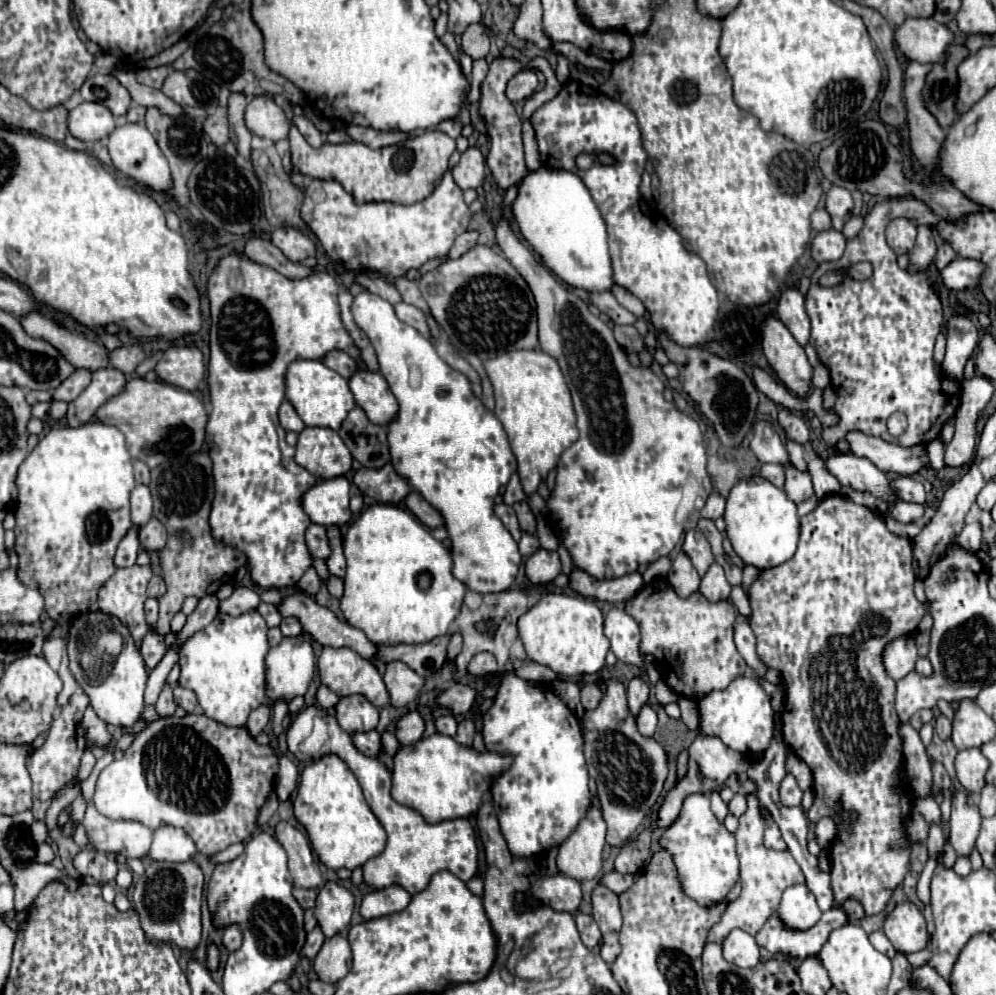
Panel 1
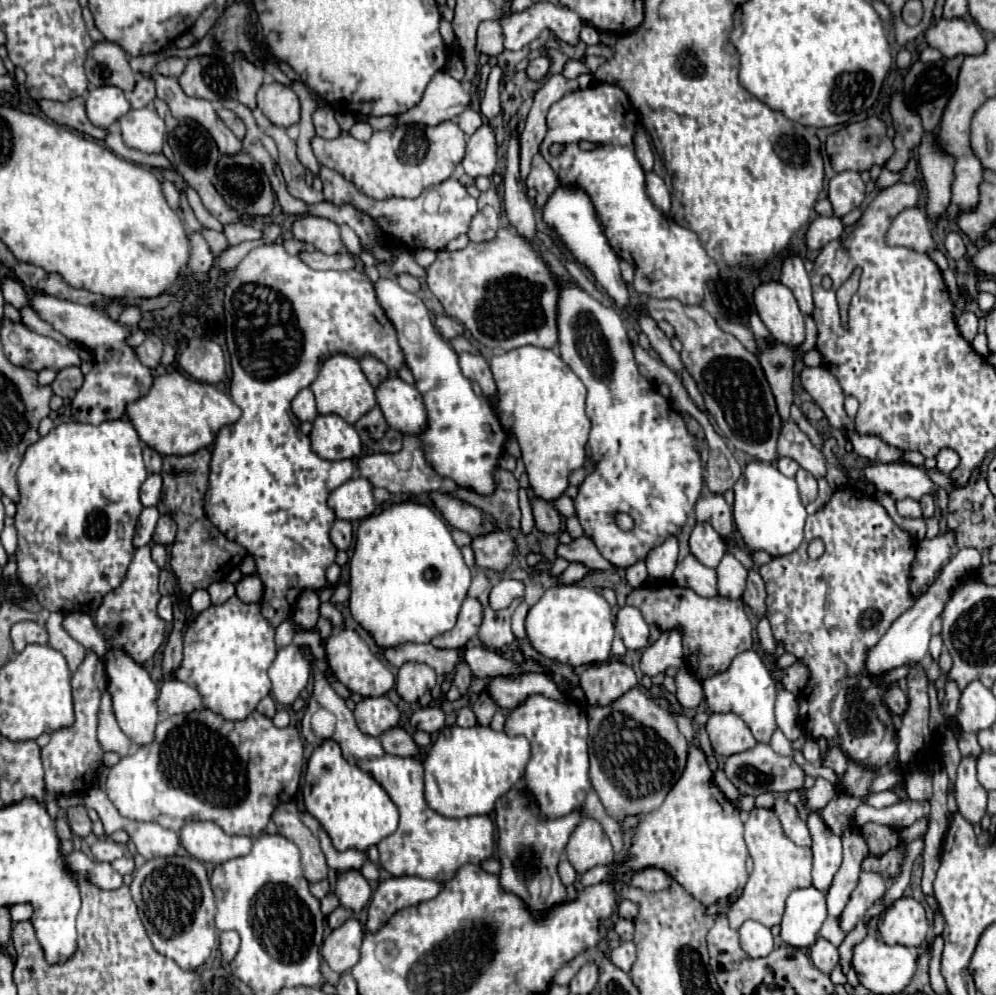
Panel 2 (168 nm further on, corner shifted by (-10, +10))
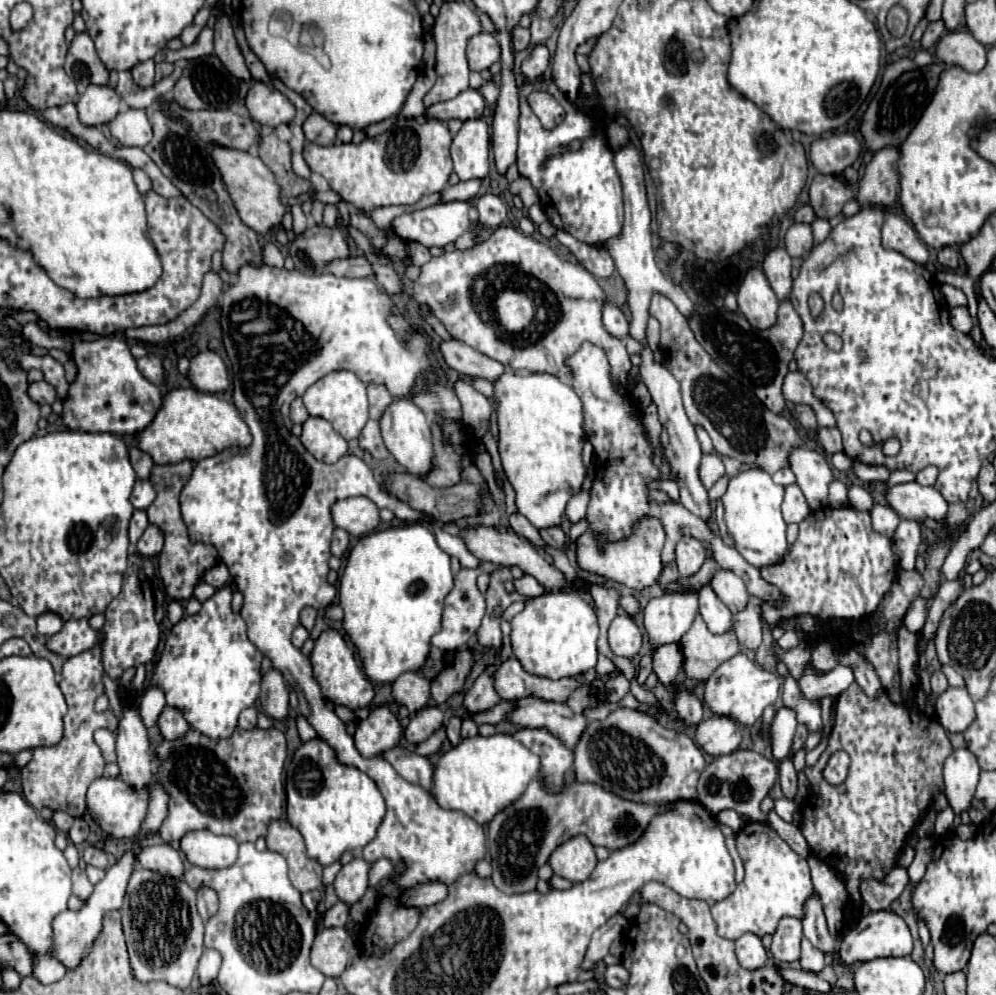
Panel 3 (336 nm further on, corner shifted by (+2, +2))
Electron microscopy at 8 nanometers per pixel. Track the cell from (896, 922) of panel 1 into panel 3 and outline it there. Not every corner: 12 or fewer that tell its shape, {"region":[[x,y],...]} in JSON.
{"region":[[889,910],[869,912],[841,944],[843,966],[909,956],[911,932]]}

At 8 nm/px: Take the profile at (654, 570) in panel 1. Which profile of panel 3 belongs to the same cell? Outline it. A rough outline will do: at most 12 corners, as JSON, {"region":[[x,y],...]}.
{"region":[[643,518],[631,538],[597,548],[587,530],[577,538],[585,572],[633,590],[661,576],[665,530]]}

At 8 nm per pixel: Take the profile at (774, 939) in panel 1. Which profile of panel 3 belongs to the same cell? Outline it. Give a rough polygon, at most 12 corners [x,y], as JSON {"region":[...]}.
{"region":[[897,866],[883,880],[859,886],[869,910],[887,910],[907,884],[907,870]]}

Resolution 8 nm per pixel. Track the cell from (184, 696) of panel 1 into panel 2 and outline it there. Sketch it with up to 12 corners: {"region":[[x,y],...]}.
{"region":[[163,682],[157,704],[169,716],[203,708],[199,692]]}

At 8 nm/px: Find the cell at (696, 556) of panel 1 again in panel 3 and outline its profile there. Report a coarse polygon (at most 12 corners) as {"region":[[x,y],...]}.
{"region":[[691,536],[675,548],[681,578],[689,578],[705,564],[707,554]]}

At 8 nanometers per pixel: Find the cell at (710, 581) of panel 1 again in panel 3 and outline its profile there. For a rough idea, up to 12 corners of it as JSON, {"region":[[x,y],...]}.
{"region":[[717,570],[711,588],[731,610],[747,606],[749,592],[731,570]]}

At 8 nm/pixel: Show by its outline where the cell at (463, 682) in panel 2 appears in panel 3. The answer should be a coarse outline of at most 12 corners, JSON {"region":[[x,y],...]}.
{"region":[[455,714],[447,722],[447,738],[451,744],[459,744],[461,716]]}

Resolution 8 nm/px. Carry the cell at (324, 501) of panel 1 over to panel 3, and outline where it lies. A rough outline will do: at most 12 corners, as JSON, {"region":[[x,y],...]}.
{"region":[[365,496],[331,506],[333,524],[351,536],[379,526],[379,510]]}

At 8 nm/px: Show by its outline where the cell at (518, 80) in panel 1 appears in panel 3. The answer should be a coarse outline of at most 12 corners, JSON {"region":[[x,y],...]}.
{"region":[[535,46],[521,72],[537,80],[549,68],[549,50]]}

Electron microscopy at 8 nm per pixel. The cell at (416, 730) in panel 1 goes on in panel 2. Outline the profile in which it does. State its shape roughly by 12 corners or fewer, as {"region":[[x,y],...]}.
{"region":[[435,706],[419,708],[409,720],[413,730],[435,734],[445,714]]}

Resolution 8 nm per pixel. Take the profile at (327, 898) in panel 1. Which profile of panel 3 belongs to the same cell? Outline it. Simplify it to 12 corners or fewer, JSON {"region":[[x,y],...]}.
{"region":[[361,856],[341,868],[333,886],[345,904],[367,890],[369,862]]}

